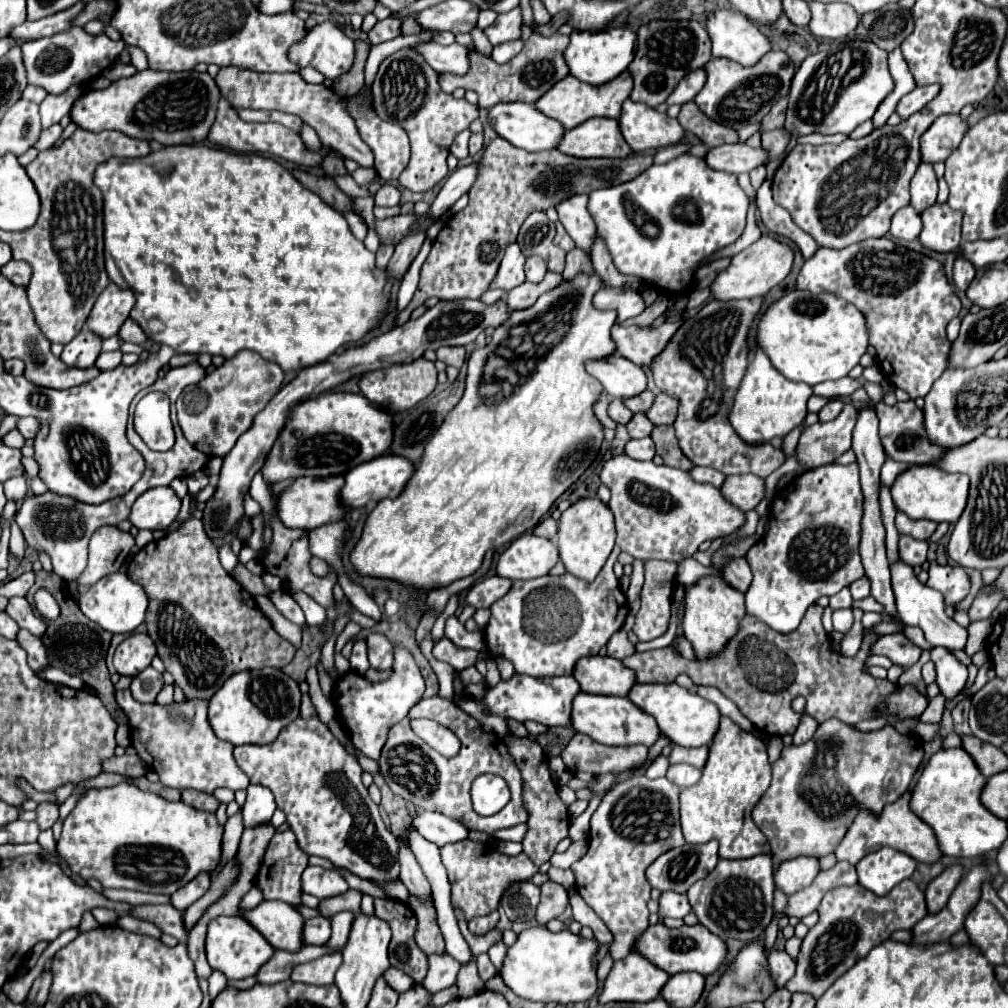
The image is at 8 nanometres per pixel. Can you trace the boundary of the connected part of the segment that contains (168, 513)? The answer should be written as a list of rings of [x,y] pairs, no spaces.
[[[170,486],[150,488],[134,502],[128,520],[138,530],[162,530],[168,528],[180,512],[180,498]]]

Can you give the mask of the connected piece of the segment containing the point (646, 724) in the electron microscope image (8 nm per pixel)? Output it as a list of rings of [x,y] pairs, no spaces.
[[[584,692],[576,694],[576,698],[572,700],[572,728],[608,746],[628,746],[628,744],[652,746],[660,736],[656,722],[648,718],[648,714],[642,714],[642,710],[636,708],[628,698],[592,696]]]

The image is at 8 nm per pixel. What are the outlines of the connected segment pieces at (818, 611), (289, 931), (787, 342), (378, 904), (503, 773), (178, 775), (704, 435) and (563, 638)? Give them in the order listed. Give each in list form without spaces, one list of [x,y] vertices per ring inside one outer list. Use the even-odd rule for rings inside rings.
[[[810,606],[800,626],[792,634],[774,632],[770,626],[764,626],[764,622],[758,622],[758,618],[746,616],[740,624],[740,632],[718,656],[710,660],[690,662],[684,656],[676,656],[674,648],[668,646],[642,654],[636,652],[624,658],[622,664],[636,674],[636,682],[640,684],[668,684],[674,682],[680,672],[686,672],[696,686],[716,686],[756,728],[770,736],[794,734],[802,714],[812,716],[818,724],[830,718],[838,718],[844,724],[868,720],[876,716],[876,712],[884,706],[880,702],[884,702],[894,688],[894,684],[870,676],[864,668],[864,662],[870,656],[870,646],[876,642],[878,634],[866,634],[858,654],[854,658],[846,658],[832,650],[830,636],[822,628],[822,612],[822,606]],[[796,696],[806,698],[806,708],[802,714],[792,710],[792,700]]]
[[[264,900],[256,908],[242,910],[240,916],[252,924],[272,948],[280,950],[300,950],[302,944],[302,924],[304,918],[282,900]]]
[[[792,290],[760,316],[758,344],[780,374],[814,386],[848,376],[868,350],[868,328],[864,314],[842,298]]]
[[[374,900],[376,916],[388,922],[392,930],[390,940],[390,964],[394,968],[404,970],[416,982],[422,982],[428,972],[428,958],[414,942],[416,916],[414,912],[400,900]]]
[[[440,696],[420,700],[402,722],[398,722],[396,726],[390,728],[388,742],[382,750],[378,764],[380,764],[380,774],[384,776],[386,784],[390,786],[390,790],[396,796],[400,796],[406,802],[420,806],[424,810],[440,812],[448,818],[454,818],[470,830],[494,834],[500,828],[512,828],[512,826],[528,820],[528,812],[522,802],[522,776],[520,776],[520,770],[518,770],[514,758],[508,754],[508,748],[504,746],[502,738],[496,734],[484,732],[474,718],[464,714],[454,702],[442,700]],[[412,718],[430,718],[430,720],[436,720],[438,724],[446,726],[448,730],[452,730],[462,744],[460,752],[454,758],[444,758],[442,754],[438,754],[434,748],[430,748],[422,738],[418,738],[414,734],[414,730],[410,728]],[[484,772],[494,772],[496,776],[504,778],[512,792],[510,802],[494,816],[478,816],[474,812],[472,800],[470,800],[470,786],[472,786],[474,778]]]
[[[118,690],[116,702],[130,720],[132,746],[138,750],[138,756],[148,764],[150,770],[158,772],[160,782],[170,788],[194,788],[202,792],[214,792],[220,786],[230,790],[240,790],[250,784],[248,776],[236,766],[232,756],[234,746],[216,738],[214,730],[208,724],[206,700],[184,700],[172,706],[160,704],[140,704],[132,698],[130,690]]]
[[[764,298],[706,302],[696,316],[686,318],[666,350],[652,364],[656,386],[680,400],[674,428],[682,452],[696,466],[716,468],[726,476],[752,472],[766,478],[786,460],[782,448],[776,448],[772,442],[748,446],[728,422],[736,388],[748,366],[748,334],[754,318],[760,314],[762,302]]]
[[[616,546],[600,570],[600,574],[586,584],[584,580],[564,574],[564,576],[542,576],[534,580],[524,580],[516,582],[512,590],[496,600],[492,604],[492,616],[486,626],[486,644],[490,654],[504,656],[508,658],[518,674],[528,674],[528,676],[562,676],[562,674],[572,674],[572,666],[578,662],[578,658],[584,656],[596,656],[598,650],[610,640],[614,632],[618,632],[628,616],[628,602],[626,594],[620,590],[620,582],[612,572],[614,562],[618,560],[620,548]]]

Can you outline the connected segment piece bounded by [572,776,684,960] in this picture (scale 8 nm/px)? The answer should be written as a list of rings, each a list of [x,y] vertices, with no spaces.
[[[632,776],[620,784],[616,784],[600,802],[598,810],[590,818],[590,834],[588,834],[588,852],[572,864],[576,874],[576,888],[584,902],[602,918],[602,922],[614,934],[614,942],[610,946],[612,960],[620,960],[630,952],[632,942],[648,928],[648,900],[652,886],[648,884],[644,872],[646,868],[664,852],[682,846],[684,836],[680,830],[680,808],[678,808],[680,788],[668,778],[646,778]]]

